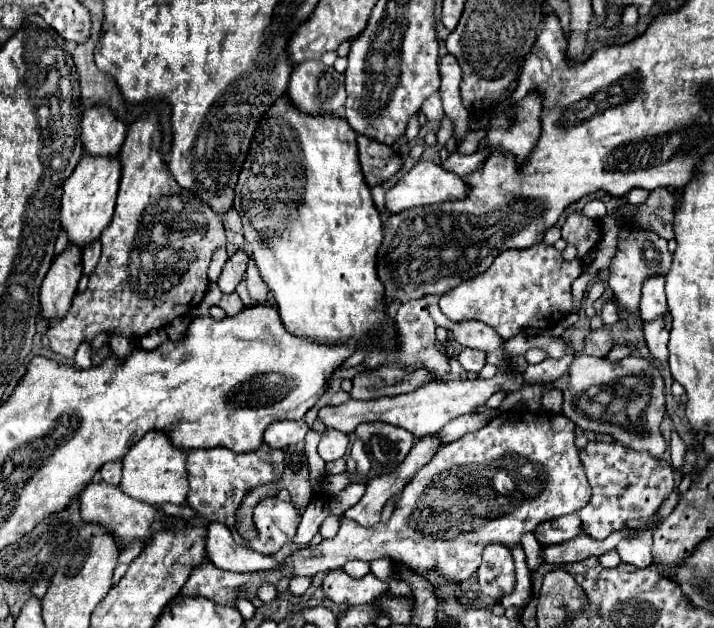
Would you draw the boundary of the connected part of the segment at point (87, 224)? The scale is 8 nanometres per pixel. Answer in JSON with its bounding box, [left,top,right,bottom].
[60,155,122,247]

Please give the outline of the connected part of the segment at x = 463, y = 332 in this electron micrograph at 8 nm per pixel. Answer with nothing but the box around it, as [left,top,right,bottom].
[430,305,504,351]

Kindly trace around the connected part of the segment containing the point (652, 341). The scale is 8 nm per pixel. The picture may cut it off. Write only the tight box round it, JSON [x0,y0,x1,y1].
[644,315,668,363]

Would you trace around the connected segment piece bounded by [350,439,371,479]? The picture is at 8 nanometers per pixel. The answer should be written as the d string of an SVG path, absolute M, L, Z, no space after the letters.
M356 439L352 445L350 456L357 464L356 472L360 474L362 479L367 479L367 474L370 470L370 459L364 451L364 444L360 439Z

